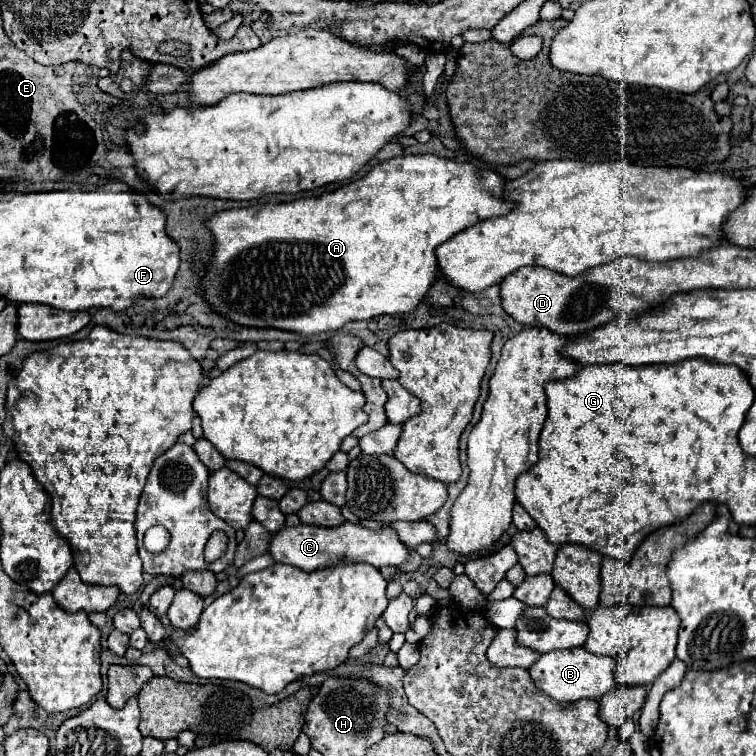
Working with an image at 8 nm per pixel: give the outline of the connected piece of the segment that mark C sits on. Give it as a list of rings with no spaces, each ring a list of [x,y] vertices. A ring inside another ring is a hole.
[[[344,522],[344,524],[332,526],[332,528],[310,526],[310,524],[282,528],[272,536],[270,546],[268,546],[268,554],[274,558],[274,562],[292,564],[306,572],[322,568],[322,566],[332,566],[342,558],[348,558],[354,562],[368,562],[376,568],[382,568],[382,566],[400,568],[408,562],[410,550],[412,548],[400,540],[398,532],[392,526],[382,526],[380,530],[370,530],[360,524],[352,524],[352,522]]]

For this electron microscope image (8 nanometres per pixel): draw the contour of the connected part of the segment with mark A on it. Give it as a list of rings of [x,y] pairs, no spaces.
[[[412,154],[412,156],[390,158],[390,160],[374,166],[364,178],[348,182],[332,192],[324,192],[322,196],[310,196],[310,198],[300,198],[300,200],[292,200],[292,202],[268,202],[268,204],[260,204],[260,206],[218,212],[208,220],[208,228],[216,238],[216,252],[214,252],[210,268],[206,270],[206,274],[202,278],[206,300],[212,304],[212,308],[218,314],[224,314],[226,318],[234,320],[236,324],[254,326],[254,328],[282,328],[282,330],[292,330],[292,332],[300,332],[300,334],[334,332],[350,320],[370,320],[370,318],[382,316],[382,314],[412,312],[426,298],[426,294],[430,292],[430,288],[440,272],[440,266],[436,262],[436,248],[440,244],[444,244],[446,240],[450,240],[454,234],[458,234],[458,232],[462,232],[482,220],[504,216],[514,208],[514,204],[504,198],[504,184],[506,184],[506,178],[500,172],[474,166],[472,162],[448,160],[448,158],[440,158],[434,154]]]

